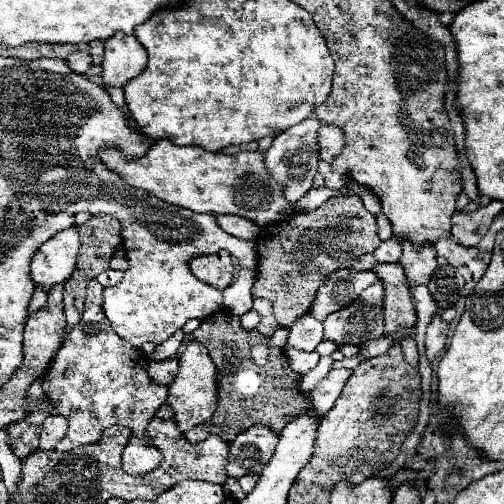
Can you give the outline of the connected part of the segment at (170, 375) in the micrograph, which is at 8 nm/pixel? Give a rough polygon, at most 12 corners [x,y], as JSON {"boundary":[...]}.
{"boundary":[[177,358],[151,362],[149,376],[157,384],[171,384],[179,370]]}

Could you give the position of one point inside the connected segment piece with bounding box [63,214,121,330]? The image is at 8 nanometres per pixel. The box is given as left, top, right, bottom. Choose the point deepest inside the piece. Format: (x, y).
(100, 236)

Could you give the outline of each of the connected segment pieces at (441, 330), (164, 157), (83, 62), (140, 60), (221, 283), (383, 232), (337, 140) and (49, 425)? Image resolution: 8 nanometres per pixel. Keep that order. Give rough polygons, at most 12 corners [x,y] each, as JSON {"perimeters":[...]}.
{"perimeters":[[[437,308],[425,334],[429,362],[445,348],[449,324]],[[155,142],[101,160],[129,186],[259,226],[293,206],[263,152]],[[73,52],[67,64],[77,74],[91,68],[89,52]],[[135,36],[105,42],[103,84],[123,88],[147,66]],[[229,252],[201,256],[191,270],[203,282],[225,290],[233,280]],[[379,212],[377,232],[381,240],[389,240],[393,236],[389,218]],[[335,126],[319,130],[323,162],[333,162],[345,148],[345,136]],[[53,414],[39,426],[39,450],[65,436],[65,418]]]}

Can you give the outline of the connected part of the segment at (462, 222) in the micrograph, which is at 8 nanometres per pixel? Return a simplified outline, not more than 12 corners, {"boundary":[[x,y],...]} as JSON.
{"boundary":[[503,202],[475,212],[453,212],[451,234],[463,246],[477,246]]}

